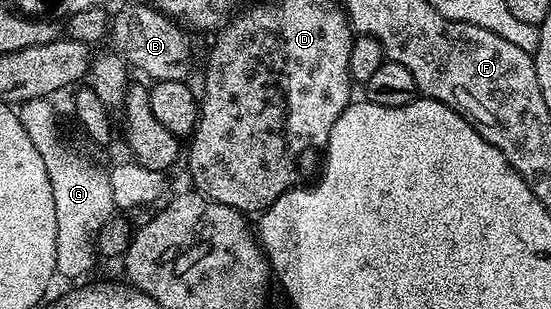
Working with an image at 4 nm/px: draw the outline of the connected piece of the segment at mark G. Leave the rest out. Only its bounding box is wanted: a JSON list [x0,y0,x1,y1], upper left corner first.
[18,99,113,281]

